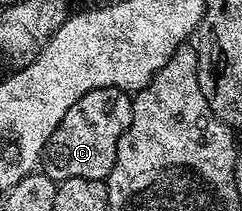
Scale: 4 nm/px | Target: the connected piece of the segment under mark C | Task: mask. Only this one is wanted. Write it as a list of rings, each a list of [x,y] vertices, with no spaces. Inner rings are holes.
[[[94,88],[70,107],[62,116],[62,124],[54,128],[54,136],[44,149],[42,172],[58,184],[71,178],[104,180],[114,168],[118,140],[130,128],[132,98],[118,88]]]

